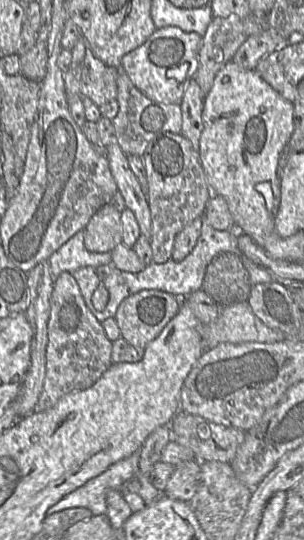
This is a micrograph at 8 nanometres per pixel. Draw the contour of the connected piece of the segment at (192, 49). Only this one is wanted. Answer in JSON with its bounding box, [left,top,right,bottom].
[120,27,201,105]

